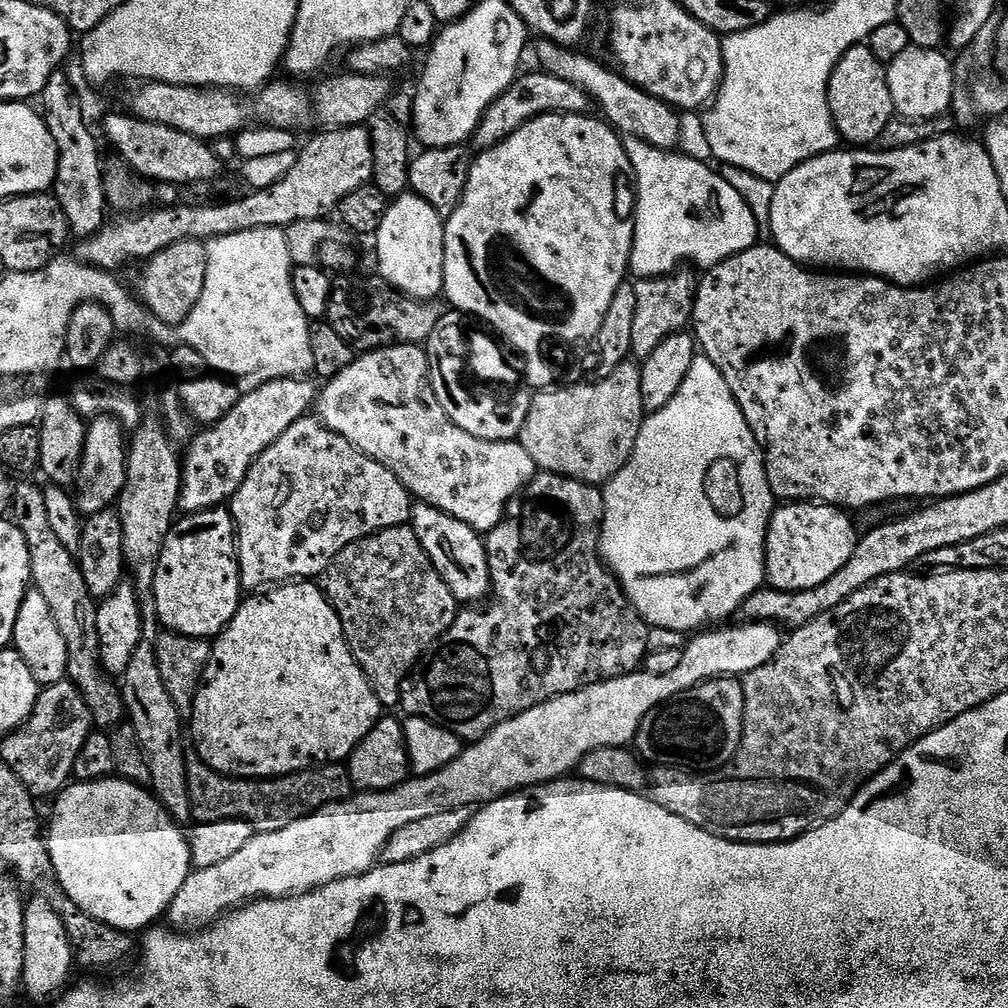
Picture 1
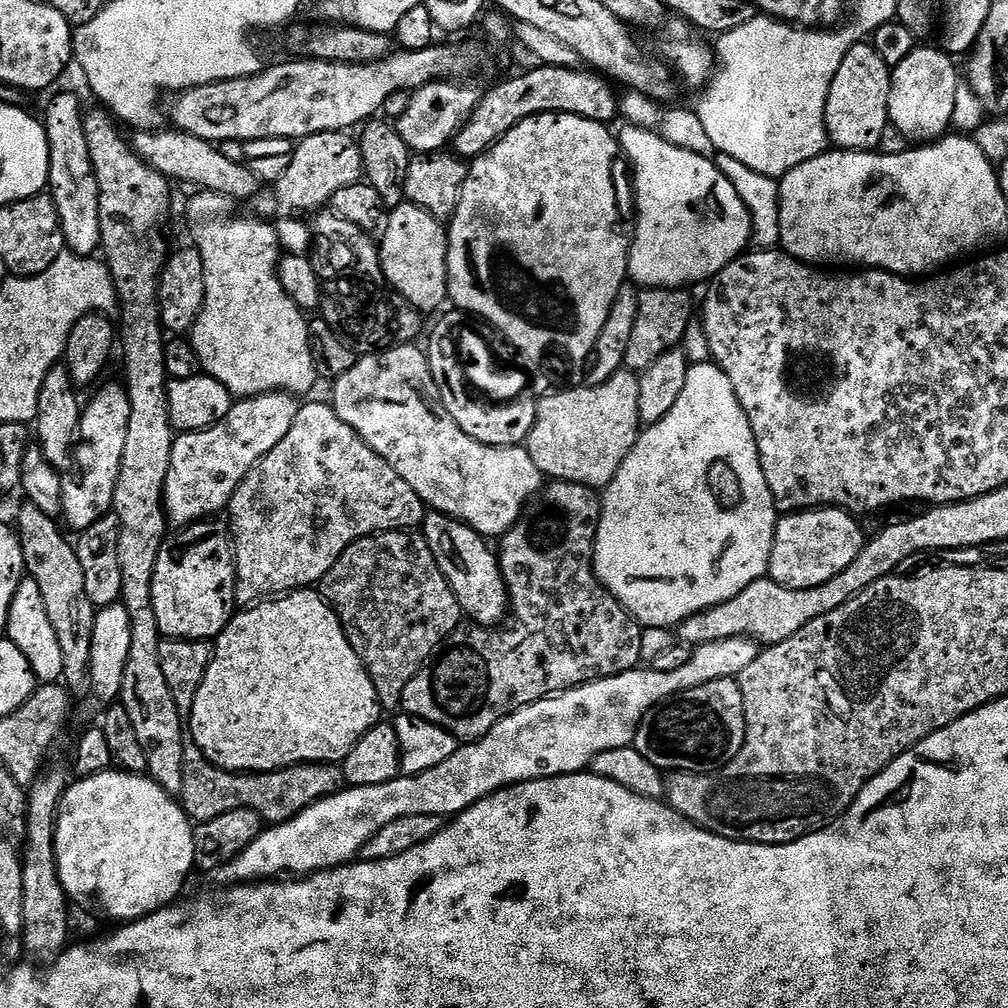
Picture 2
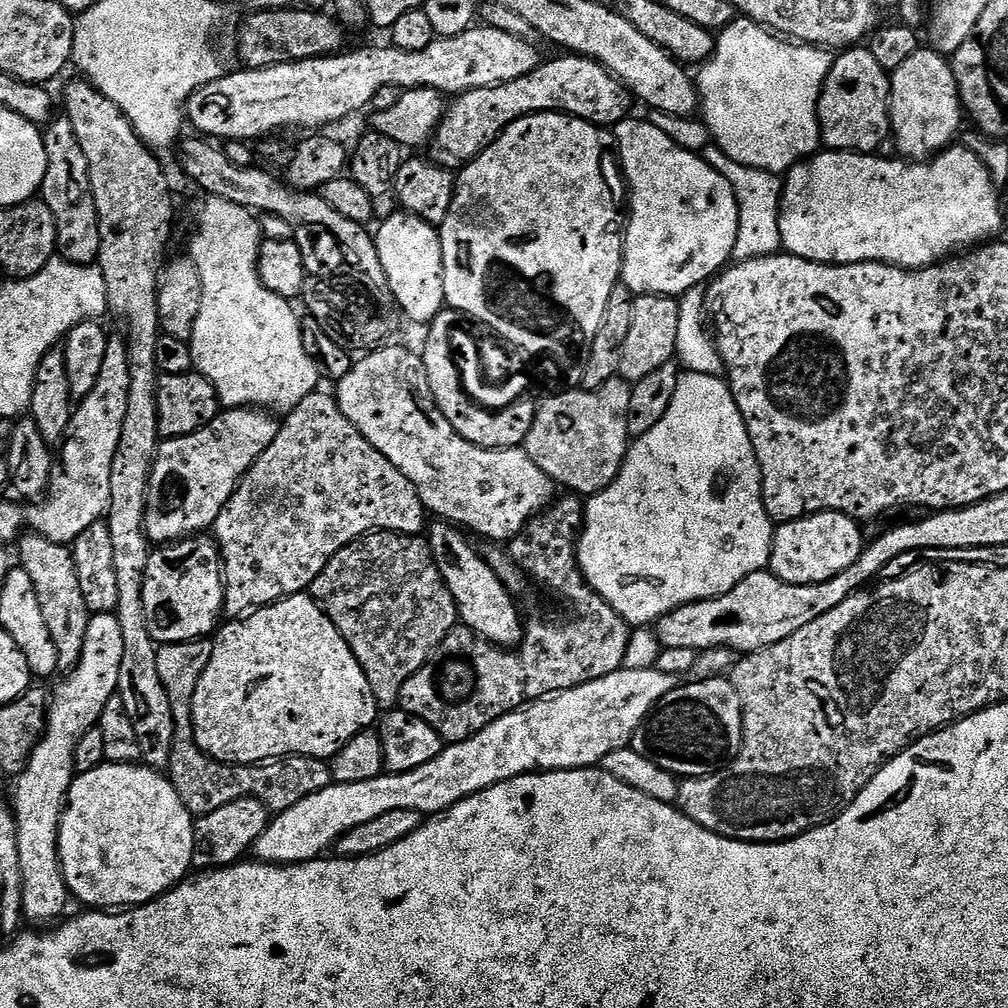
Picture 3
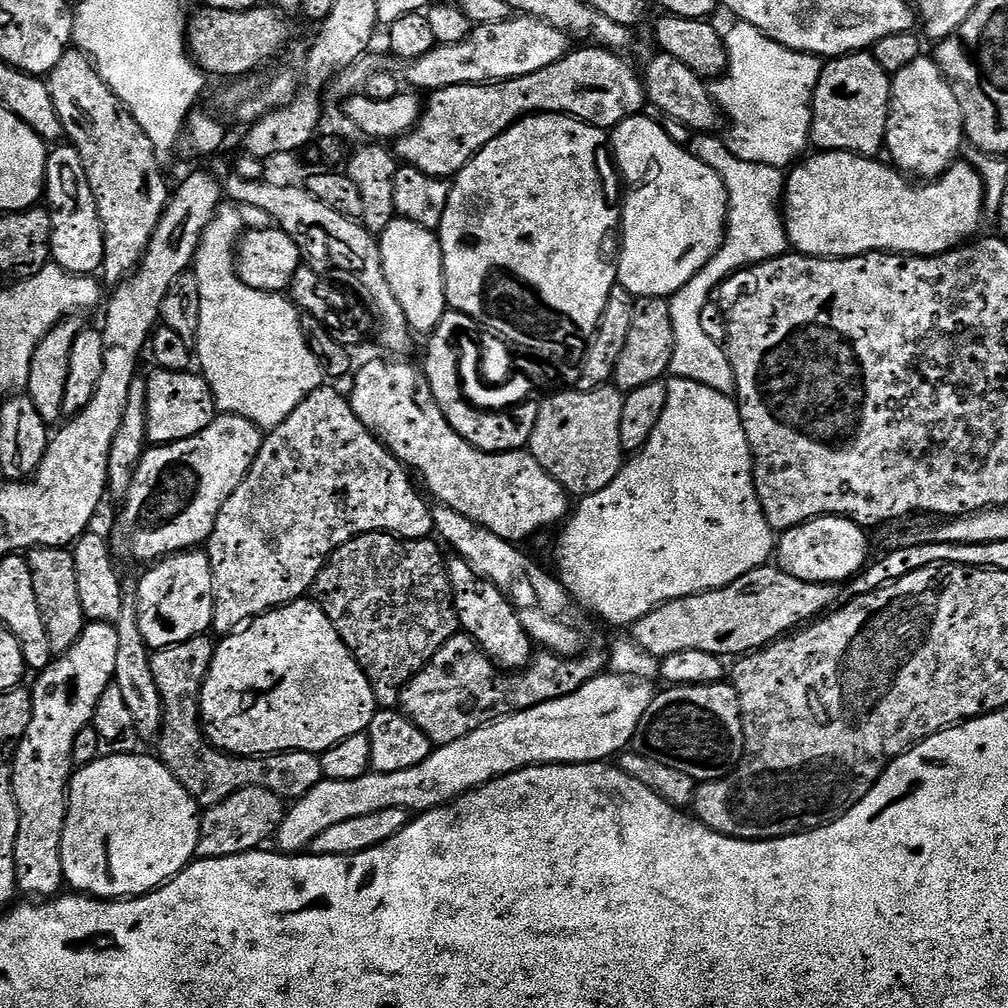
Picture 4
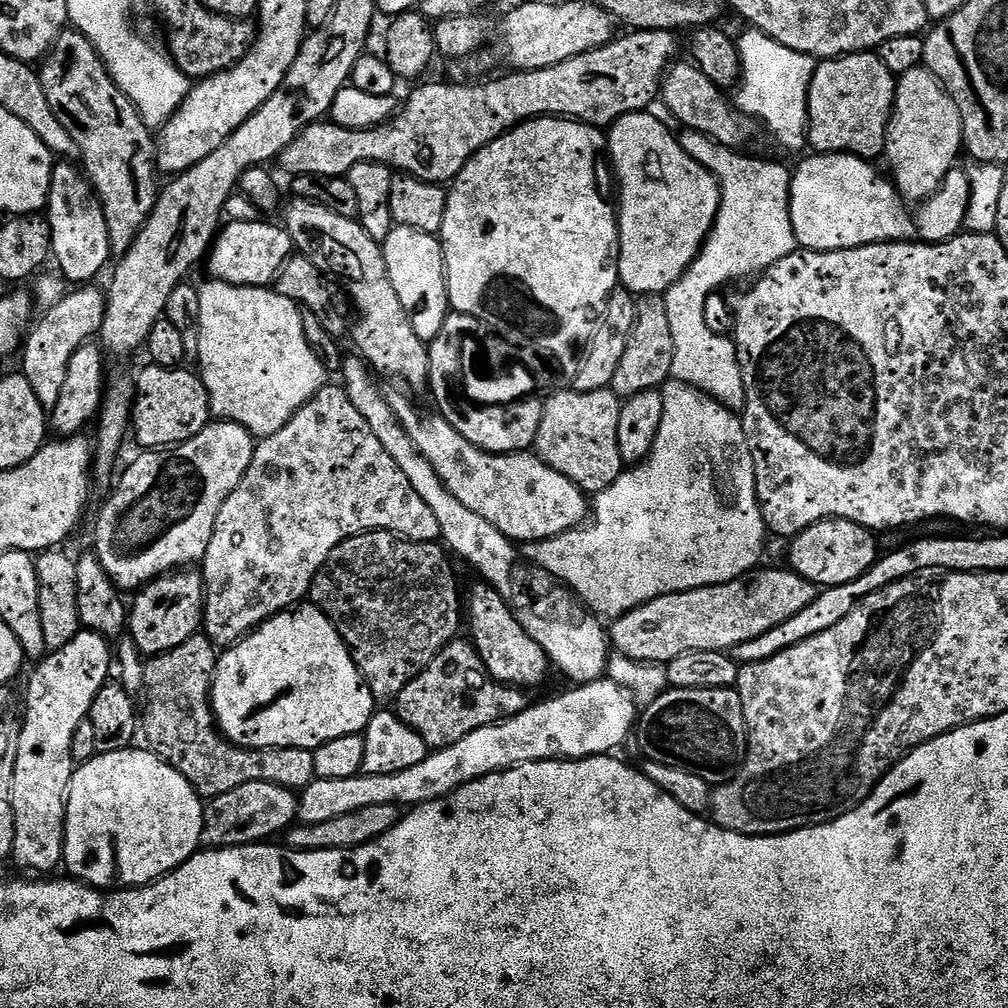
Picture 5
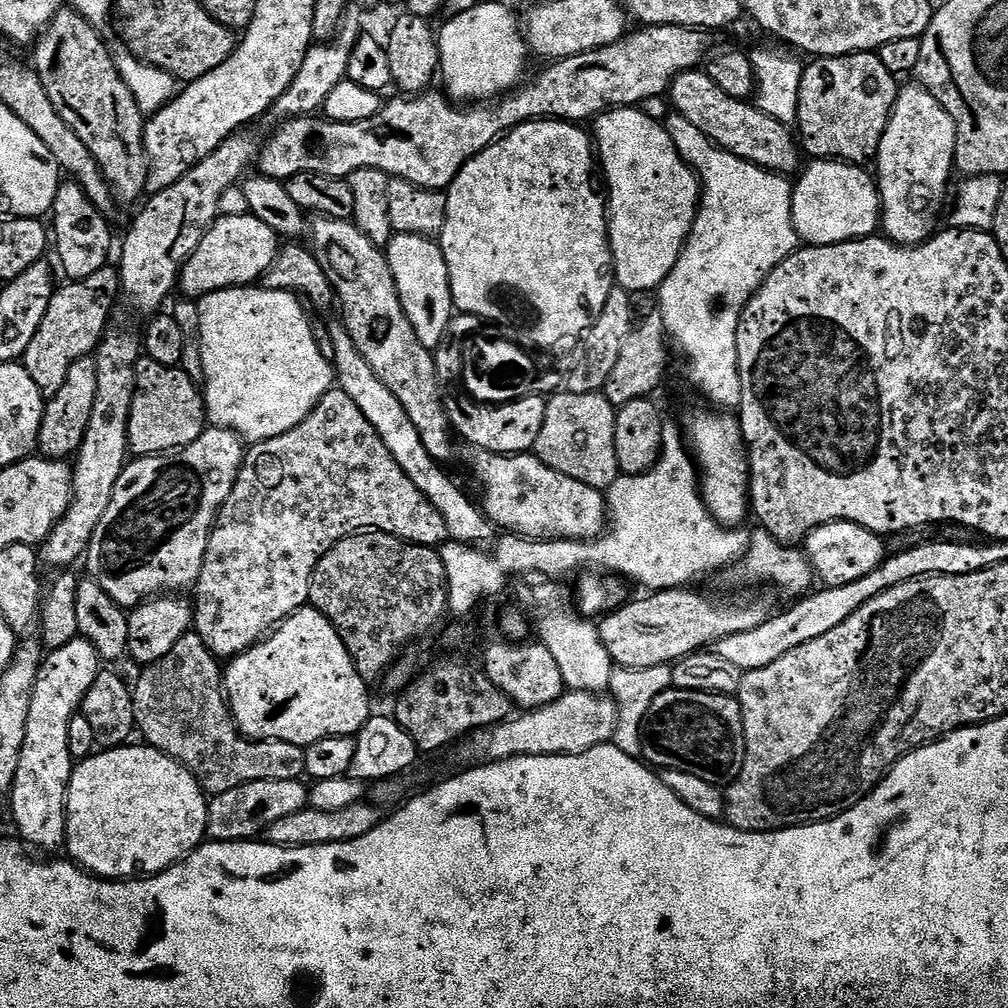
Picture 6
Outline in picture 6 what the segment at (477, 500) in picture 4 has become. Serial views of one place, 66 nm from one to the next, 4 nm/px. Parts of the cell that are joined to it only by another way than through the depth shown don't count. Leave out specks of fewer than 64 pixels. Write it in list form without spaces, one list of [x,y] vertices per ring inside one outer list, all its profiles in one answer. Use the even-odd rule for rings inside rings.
[[[480,450],[475,455],[472,472],[480,483],[479,503],[497,529],[513,536],[525,536],[528,540],[595,540],[604,531],[608,506],[601,489],[586,486],[586,482],[578,482],[578,478],[566,478],[566,474],[558,474],[558,470],[550,470],[535,454],[497,454]]]

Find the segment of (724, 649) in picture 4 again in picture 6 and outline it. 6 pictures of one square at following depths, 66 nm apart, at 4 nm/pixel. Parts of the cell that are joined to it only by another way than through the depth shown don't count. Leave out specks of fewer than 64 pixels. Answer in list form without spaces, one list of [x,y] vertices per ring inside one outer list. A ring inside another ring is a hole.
[[[688,586],[664,588],[661,592],[644,594],[641,600],[629,599],[613,607],[598,624],[600,641],[613,665],[634,670],[673,665],[693,652],[711,649],[722,638],[730,638],[730,634],[743,634],[745,630],[754,630],[754,626],[762,626],[774,612],[760,596],[723,600],[692,590]]]

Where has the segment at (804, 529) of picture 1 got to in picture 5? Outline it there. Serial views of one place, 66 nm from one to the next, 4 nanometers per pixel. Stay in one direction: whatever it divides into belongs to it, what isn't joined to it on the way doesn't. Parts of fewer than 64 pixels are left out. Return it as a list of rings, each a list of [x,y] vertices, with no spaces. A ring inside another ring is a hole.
[[[820,520],[805,532],[791,537],[792,549],[788,552],[791,571],[821,589],[842,586],[854,582],[866,574],[878,559],[876,540],[869,529],[849,520]]]

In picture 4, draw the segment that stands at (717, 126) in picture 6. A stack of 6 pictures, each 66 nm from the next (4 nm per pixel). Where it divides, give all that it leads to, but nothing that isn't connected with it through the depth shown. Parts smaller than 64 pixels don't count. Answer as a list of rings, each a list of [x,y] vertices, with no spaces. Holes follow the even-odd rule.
[[[662,51],[655,53],[656,57],[649,62],[645,68],[642,68],[642,79],[644,81],[644,90],[646,100],[649,105],[652,104],[661,112],[661,117],[669,116],[676,124],[685,124],[696,134],[708,134],[713,131],[712,128],[719,120],[722,120],[722,113],[712,99],[712,93],[709,85],[690,66],[683,62],[678,62],[670,54]],[[664,115],[664,116],[663,116]]]

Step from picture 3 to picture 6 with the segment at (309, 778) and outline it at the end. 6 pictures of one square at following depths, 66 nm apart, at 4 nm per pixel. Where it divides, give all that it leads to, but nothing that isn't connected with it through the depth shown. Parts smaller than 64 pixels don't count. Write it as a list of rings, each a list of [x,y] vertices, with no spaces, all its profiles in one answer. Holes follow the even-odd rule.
[[[195,630],[178,638],[170,654],[158,658],[158,662],[147,665],[141,672],[144,673],[137,678],[136,684],[134,680],[132,688],[136,732],[144,735],[143,743],[147,747],[164,752],[190,770],[190,774],[194,774],[199,782],[200,789],[209,797],[226,794],[226,790],[234,790],[234,786],[242,786],[246,782],[298,780],[305,775],[304,748],[301,745],[277,740],[249,740],[240,733],[224,694],[221,661],[208,649],[206,642],[202,642]]]

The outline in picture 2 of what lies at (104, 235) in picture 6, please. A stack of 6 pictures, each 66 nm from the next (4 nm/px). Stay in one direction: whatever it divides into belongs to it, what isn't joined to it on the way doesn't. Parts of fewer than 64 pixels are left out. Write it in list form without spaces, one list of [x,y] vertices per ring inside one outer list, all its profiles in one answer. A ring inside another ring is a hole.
[[[60,92],[48,104],[42,115],[42,123],[46,130],[48,149],[50,150],[50,170],[48,171],[47,191],[58,210],[58,222],[62,226],[64,246],[75,256],[96,256],[101,251],[100,242],[100,207],[98,206],[98,182],[94,178],[94,166],[90,162],[90,146],[86,146],[84,133],[85,109],[80,109],[80,100],[72,92]]]

